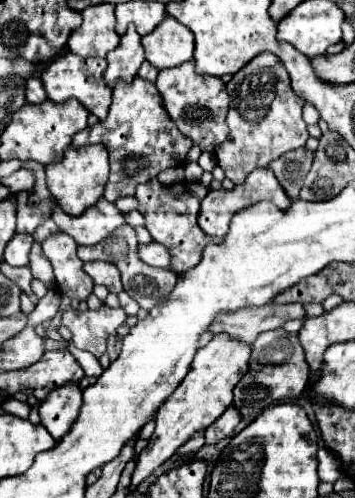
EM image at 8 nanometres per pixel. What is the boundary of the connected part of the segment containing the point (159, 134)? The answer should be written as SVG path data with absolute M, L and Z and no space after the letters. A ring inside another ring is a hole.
M136 76L132 82L118 82L114 86L112 106L106 120L84 128L72 140L72 146L76 148L86 144L104 144L108 148L110 173L103 197L110 202L116 202L120 196L134 196L140 182L156 178L158 172L166 168L180 166L186 162L188 150L192 148L192 140L186 138L166 114L156 86L140 76Z

